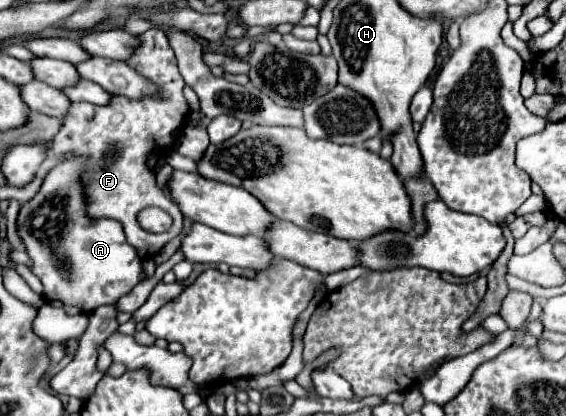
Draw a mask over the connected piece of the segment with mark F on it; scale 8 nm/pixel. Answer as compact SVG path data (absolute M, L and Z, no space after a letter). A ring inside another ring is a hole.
M149 29L137 35L139 45L133 55L125 61L139 75L157 85L159 95L143 99L127 99L123 95L113 95L109 105L93 103L71 103L69 111L63 115L59 133L53 137L55 153L73 151L75 155L87 155L85 167L85 191L87 191L87 211L89 217L111 217L117 219L127 235L127 241L137 247L141 257L157 255L165 243L177 237L183 229L183 215L177 211L175 203L167 199L163 189L157 185L153 171L147 167L147 155L151 151L169 151L173 149L175 139L185 123L189 113L187 101L183 97L183 77L179 75L175 51L169 45L169 39L161 29ZM147 207L159 207L167 211L173 219L173 225L165 233L145 231L137 217L139 211Z

